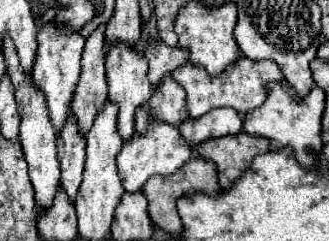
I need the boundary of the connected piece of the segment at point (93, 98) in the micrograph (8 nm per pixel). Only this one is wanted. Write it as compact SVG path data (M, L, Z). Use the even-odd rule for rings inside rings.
M100 25L88 39L82 53L82 75L78 87L74 91L72 113L78 121L80 135L86 137L98 111L108 101L108 87L106 87L106 51L104 51L104 25Z

